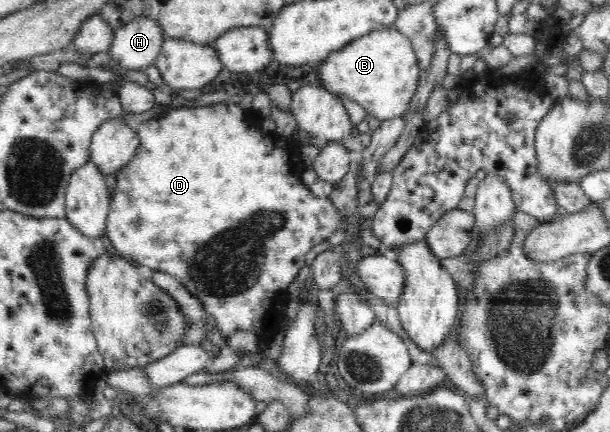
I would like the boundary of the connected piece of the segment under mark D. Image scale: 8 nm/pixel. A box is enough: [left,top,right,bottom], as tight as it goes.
[105,102,348,341]

